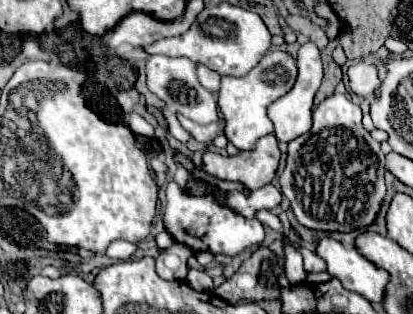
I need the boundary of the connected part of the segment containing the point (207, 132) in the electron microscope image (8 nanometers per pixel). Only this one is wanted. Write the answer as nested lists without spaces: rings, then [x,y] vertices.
[[[177,114],[177,118],[179,118],[181,126],[183,126],[197,142],[203,142],[203,144],[213,142],[213,140],[215,140],[217,136],[221,136],[223,130],[225,130],[225,120],[223,120],[223,118],[219,118],[217,122],[207,124],[207,126],[201,126],[201,124],[197,124],[197,122],[181,116],[181,114]]]

